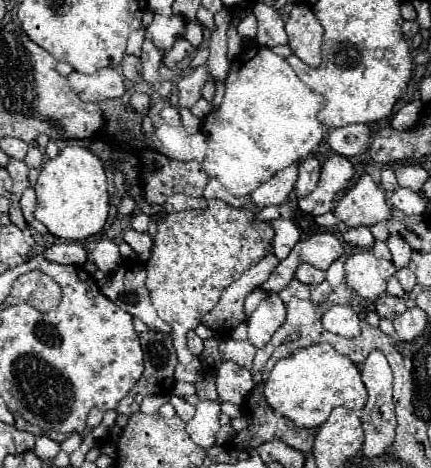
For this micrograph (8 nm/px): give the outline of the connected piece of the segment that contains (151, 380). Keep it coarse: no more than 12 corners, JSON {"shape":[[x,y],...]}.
{"shape":[[133,323],[145,371],[133,393],[167,393],[177,363],[171,335]]}

